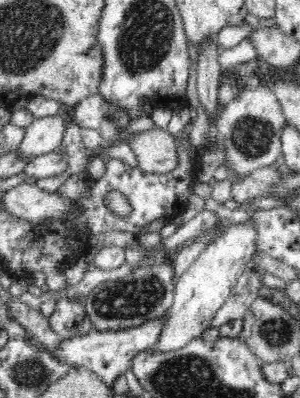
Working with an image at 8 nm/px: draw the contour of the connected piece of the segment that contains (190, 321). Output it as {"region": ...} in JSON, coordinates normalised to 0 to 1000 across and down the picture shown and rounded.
{"region":[[[843,550],[813,560],[767,563],[763,578],[720,606],[677,618],[653,653],[587,698],[580,764],[547,807],[527,854],[503,869],[517,884],[567,884],[620,869],[640,849],[680,842],[703,819],[720,784],[787,719],[793,696],[820,678],[840,638],[857,628],[853,570]]]}

